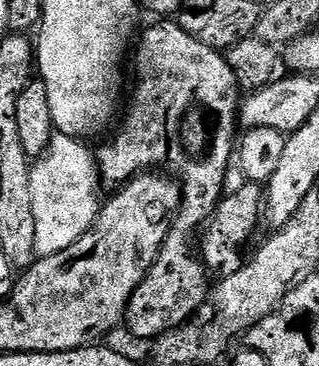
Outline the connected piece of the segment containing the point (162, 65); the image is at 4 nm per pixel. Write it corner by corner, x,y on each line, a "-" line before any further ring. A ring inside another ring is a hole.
177,22
157,24
143,32
135,44
137,72
141,75
141,81
129,100
129,113
121,129
114,134
113,140
107,141
101,149
96,149
95,161
100,179
112,186
120,186
150,170
161,169
176,178
181,186
181,207
159,250
157,261
145,275
145,281
135,290
125,310
124,327
129,327
131,335
149,342
164,332
170,332
172,328
188,324
200,312
201,305
211,291
207,269
195,251
195,237
222,198
225,171
229,168
229,159
235,156
233,124
235,128
239,120
239,85
228,59
218,49
197,41

